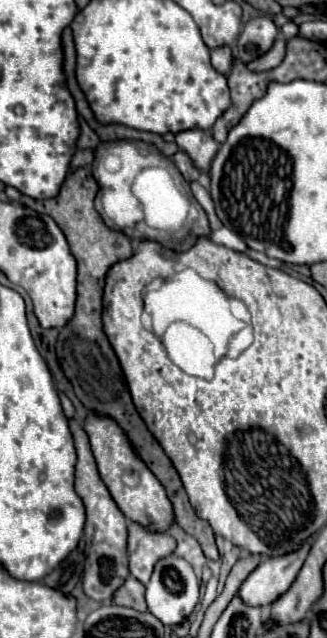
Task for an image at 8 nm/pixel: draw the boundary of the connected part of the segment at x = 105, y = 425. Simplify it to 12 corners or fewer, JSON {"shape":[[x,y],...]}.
{"shape":[[89,414],[101,480],[131,522],[169,532],[173,506],[123,430]]}

